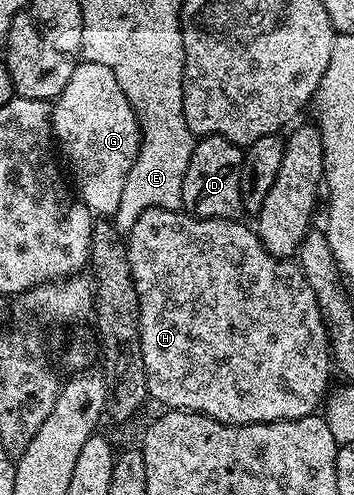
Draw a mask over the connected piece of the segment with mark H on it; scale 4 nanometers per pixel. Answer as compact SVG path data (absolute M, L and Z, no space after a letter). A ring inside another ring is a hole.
M153 208L144 210L136 223L132 224L125 243L140 307L140 351L144 355L147 394L166 405L162 407L167 410L185 409L188 413L203 413L225 425L259 425L269 421L295 421L309 417L323 404L328 393L326 384L330 381L330 369L332 373L332 354L326 323L316 303L316 295L312 287L308 287L308 279L304 279L301 267L293 260L273 257L262 246L257 232L242 223L238 219L225 221L211 217L191 217L189 213L177 209Z

